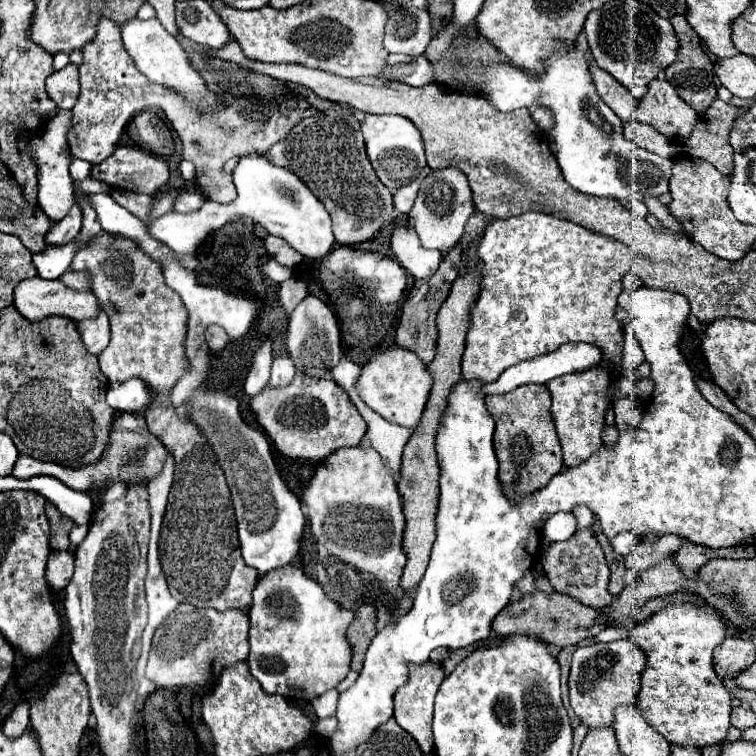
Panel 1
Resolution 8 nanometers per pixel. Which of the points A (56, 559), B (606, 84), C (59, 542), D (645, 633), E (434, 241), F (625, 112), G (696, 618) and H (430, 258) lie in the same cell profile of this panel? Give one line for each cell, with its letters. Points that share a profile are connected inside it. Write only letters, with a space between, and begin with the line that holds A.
A
B F
C
D G
E
H

